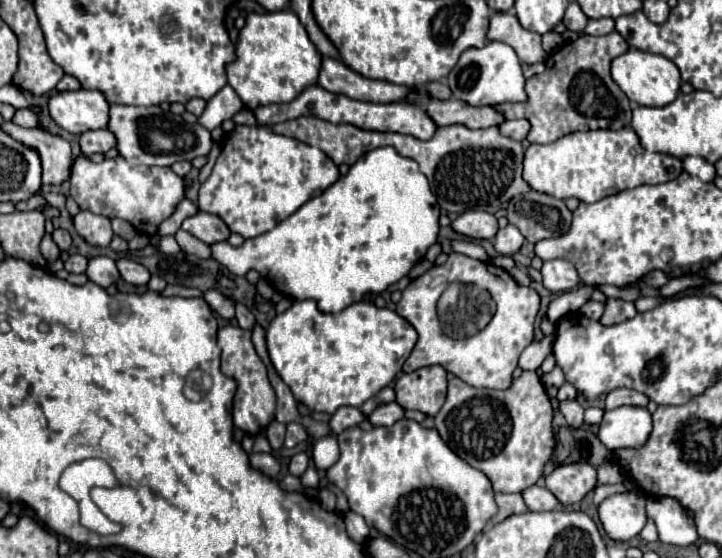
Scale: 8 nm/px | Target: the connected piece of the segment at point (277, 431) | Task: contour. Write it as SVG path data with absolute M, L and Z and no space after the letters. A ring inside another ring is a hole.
M273 420L267 428L267 438L269 438L271 448L281 448L283 446L283 436L285 436L285 424Z

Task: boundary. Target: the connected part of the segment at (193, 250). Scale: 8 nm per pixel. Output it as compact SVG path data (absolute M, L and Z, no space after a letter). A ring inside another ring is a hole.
M177 230L175 240L177 240L177 244L181 246L181 250L187 252L187 254L193 254L193 256L199 256L199 258L209 258L209 256L211 256L209 246L203 244L201 240L197 240L195 236L191 236L191 234L185 232L185 230Z

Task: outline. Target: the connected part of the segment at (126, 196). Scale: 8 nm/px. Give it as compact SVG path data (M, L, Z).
M77 156L71 168L71 196L81 210L127 220L137 232L149 236L157 232L159 222L173 214L175 204L183 200L185 184L183 178L179 178L171 168L131 166L121 156L95 164L85 156Z

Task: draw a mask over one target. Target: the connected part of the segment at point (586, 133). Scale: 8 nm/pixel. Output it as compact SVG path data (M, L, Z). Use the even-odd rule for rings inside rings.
M631 128L579 130L551 144L531 144L525 150L523 166L523 178L533 190L561 200L577 198L581 202L599 202L615 190L637 188L641 184L663 184L683 172L679 158L641 150L639 138Z

